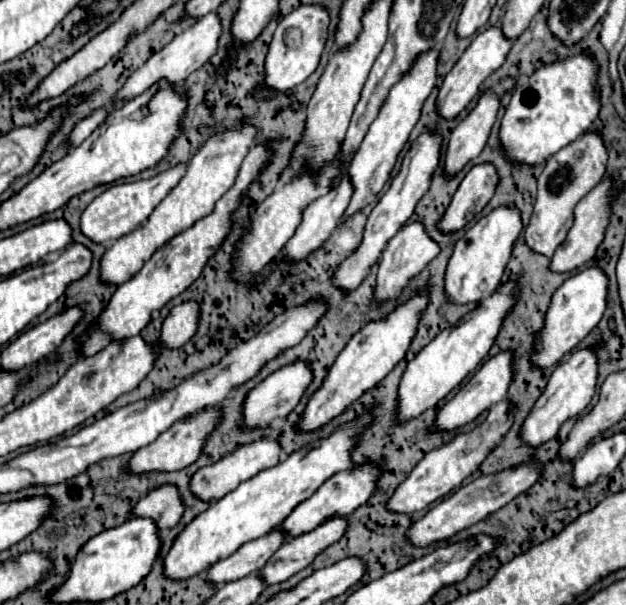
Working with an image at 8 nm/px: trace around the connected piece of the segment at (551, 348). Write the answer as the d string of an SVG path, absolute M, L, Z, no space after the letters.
M589 266L569 280L561 284L561 288L555 292L551 300L551 308L547 310L545 328L541 332L539 350L533 356L533 362L539 368L553 366L557 360L561 360L565 354L571 352L603 318L607 308L607 296L609 296L609 282L605 282L605 272L601 266Z

